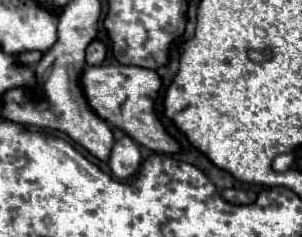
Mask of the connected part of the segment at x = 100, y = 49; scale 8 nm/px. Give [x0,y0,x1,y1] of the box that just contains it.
[87,40,107,66]

